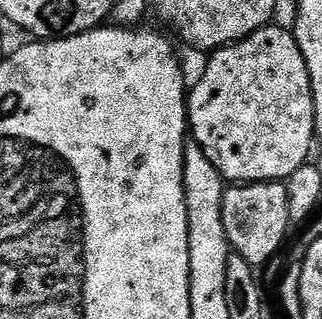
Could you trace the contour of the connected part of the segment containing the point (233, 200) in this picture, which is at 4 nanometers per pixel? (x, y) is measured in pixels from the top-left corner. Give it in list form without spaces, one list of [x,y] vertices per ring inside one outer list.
[[[282,181],[228,185],[223,192],[223,219],[227,240],[231,244],[232,251],[240,254],[251,266],[262,268],[282,248],[283,241],[287,238],[287,229],[292,229],[293,226],[289,216],[289,196],[286,185]]]

